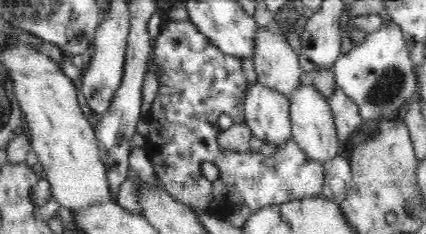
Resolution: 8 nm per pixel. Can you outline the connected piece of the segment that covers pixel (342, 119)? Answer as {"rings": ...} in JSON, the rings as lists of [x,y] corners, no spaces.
{"rings":[[[336,88],[328,99],[336,126],[336,136],[344,148],[349,136],[357,130],[362,122],[357,104],[347,97],[343,90]]]}

